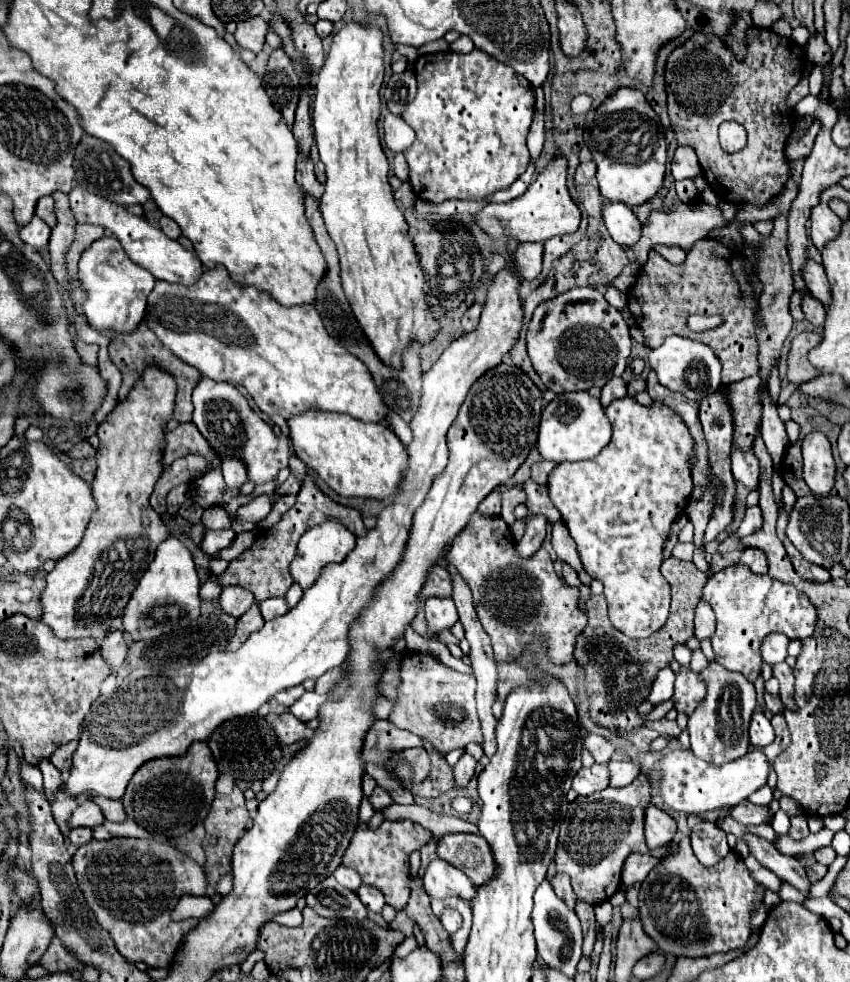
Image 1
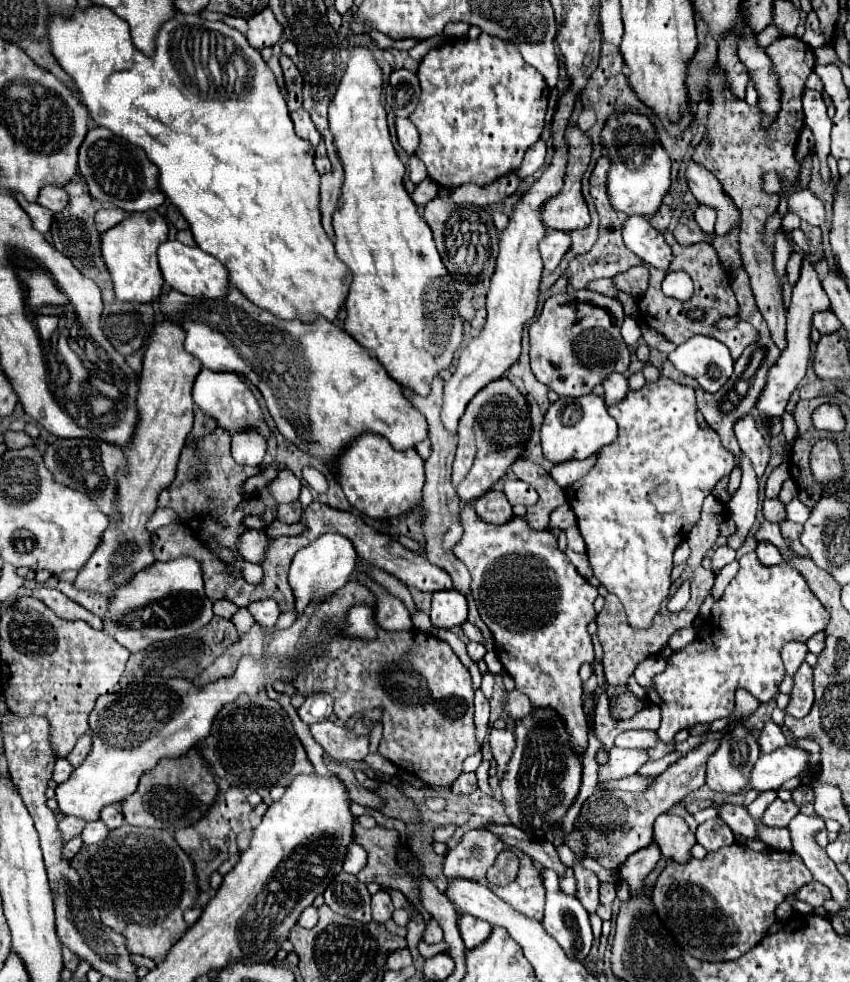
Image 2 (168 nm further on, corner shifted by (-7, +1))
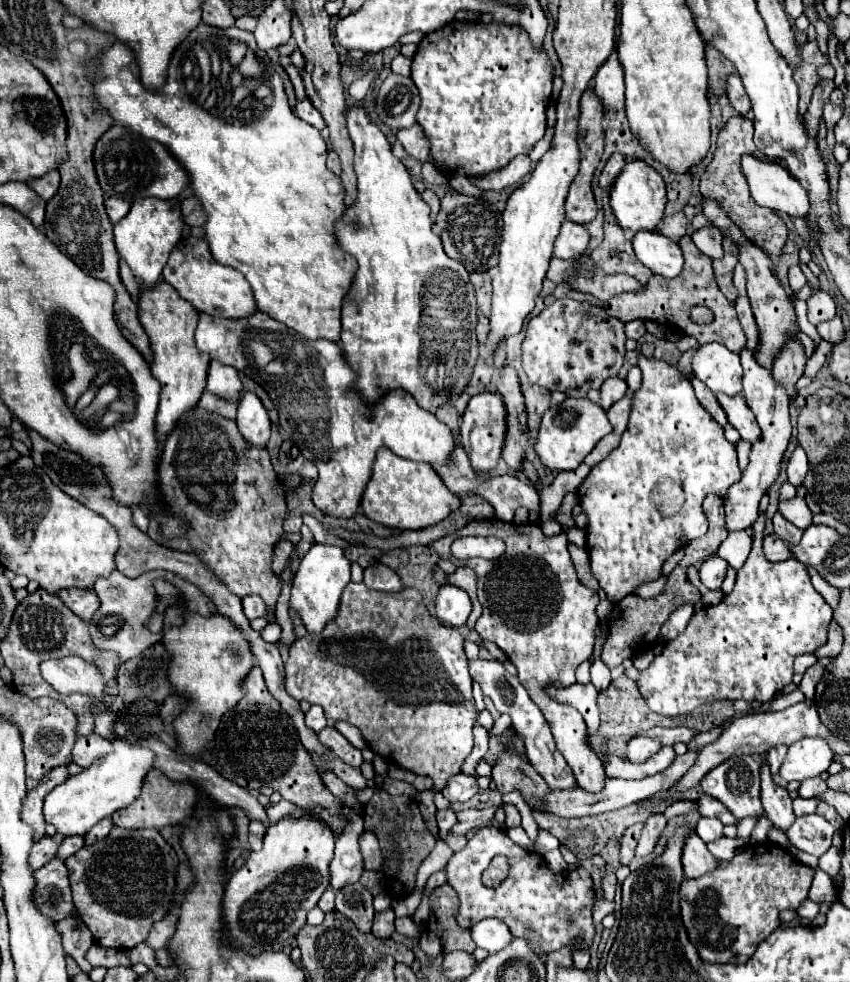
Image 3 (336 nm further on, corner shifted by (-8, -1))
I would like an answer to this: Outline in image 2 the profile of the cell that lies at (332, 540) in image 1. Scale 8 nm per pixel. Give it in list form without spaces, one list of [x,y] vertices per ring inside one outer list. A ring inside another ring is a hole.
[[[323,534],[313,544],[299,550],[295,554],[295,558],[291,562],[291,570],[289,570],[289,584],[295,594],[297,612],[303,614],[303,610],[311,602],[323,602],[327,596],[335,594],[339,588],[343,588],[351,580],[351,574],[355,572],[355,564],[357,564],[357,552],[355,552],[351,540],[347,540],[341,534]]]

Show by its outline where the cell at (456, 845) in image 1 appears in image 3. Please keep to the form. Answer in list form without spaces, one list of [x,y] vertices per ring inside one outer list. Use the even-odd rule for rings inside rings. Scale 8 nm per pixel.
[[[484,826],[474,832],[474,836],[468,840],[466,848],[456,852],[450,862],[446,864],[446,876],[448,884],[458,892],[460,898],[460,912],[458,912],[458,924],[470,928],[472,924],[496,916],[502,918],[514,936],[524,938],[524,930],[518,928],[518,920],[530,920],[530,924],[536,928],[538,936],[542,938],[542,948],[546,952],[560,950],[562,946],[568,946],[578,936],[584,936],[588,944],[592,944],[594,938],[594,924],[592,924],[592,890],[594,884],[584,868],[568,870],[562,874],[552,874],[542,856],[522,850],[516,846],[504,828],[498,826]],[[498,854],[508,856],[510,862],[510,874],[508,880],[504,880],[498,888],[486,888],[480,882],[482,872],[490,864],[490,860]]]

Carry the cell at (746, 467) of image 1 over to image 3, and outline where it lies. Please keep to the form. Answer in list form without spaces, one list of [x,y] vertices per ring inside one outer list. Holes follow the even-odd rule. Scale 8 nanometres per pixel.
[[[716,394],[718,402],[722,404],[722,408],[726,410],[728,422],[740,432],[740,438],[754,444],[760,440],[760,428],[756,424],[754,414],[750,412],[746,400],[742,394],[736,396],[726,396],[726,394]]]

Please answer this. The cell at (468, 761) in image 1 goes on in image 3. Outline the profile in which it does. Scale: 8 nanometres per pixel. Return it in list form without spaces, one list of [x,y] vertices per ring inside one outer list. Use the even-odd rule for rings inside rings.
[[[456,774],[448,780],[446,788],[442,790],[442,794],[450,800],[450,802],[468,802],[472,796],[478,794],[478,782],[474,776],[466,776],[466,774]]]

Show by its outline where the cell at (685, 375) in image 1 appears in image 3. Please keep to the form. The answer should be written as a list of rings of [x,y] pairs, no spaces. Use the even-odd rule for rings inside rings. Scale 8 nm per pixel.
[[[702,344],[692,356],[692,372],[716,394],[724,392],[728,396],[734,396],[742,392],[740,356],[722,344]]]

